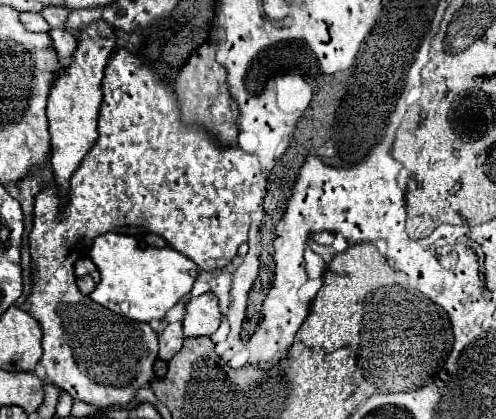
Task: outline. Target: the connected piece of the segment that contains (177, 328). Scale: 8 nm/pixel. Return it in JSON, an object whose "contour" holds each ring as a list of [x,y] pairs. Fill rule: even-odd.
{"contour":[[[182,322],[168,324],[166,330],[160,334],[160,360],[164,360],[164,362],[172,360],[180,352],[182,342],[184,342]]]}

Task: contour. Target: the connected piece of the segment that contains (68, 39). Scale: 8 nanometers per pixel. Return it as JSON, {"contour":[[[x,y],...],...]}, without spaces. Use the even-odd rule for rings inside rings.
{"contour":[[[64,26],[50,30],[50,36],[54,40],[54,48],[56,48],[58,56],[60,58],[70,58],[77,47],[76,38]]]}

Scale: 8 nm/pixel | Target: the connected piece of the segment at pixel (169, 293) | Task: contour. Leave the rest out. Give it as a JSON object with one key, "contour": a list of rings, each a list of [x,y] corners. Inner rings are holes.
{"contour":[[[116,232],[100,234],[94,238],[90,258],[102,276],[90,298],[112,312],[142,322],[162,320],[182,296],[190,294],[192,284],[200,272],[200,268],[190,258],[182,256],[170,246],[142,248],[136,238]]]}

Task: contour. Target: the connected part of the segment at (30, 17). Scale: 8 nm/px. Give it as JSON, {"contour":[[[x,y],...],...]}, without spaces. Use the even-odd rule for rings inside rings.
{"contour":[[[22,12],[20,14],[20,20],[26,26],[26,30],[30,30],[30,32],[48,32],[50,30],[48,22],[38,12],[36,14],[34,12]]]}

